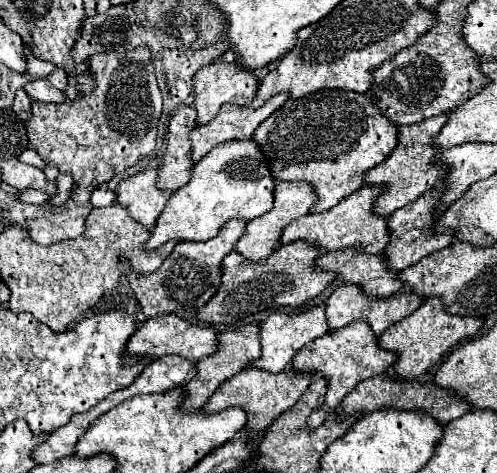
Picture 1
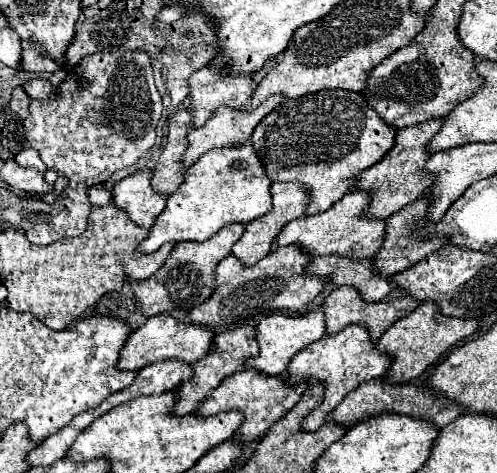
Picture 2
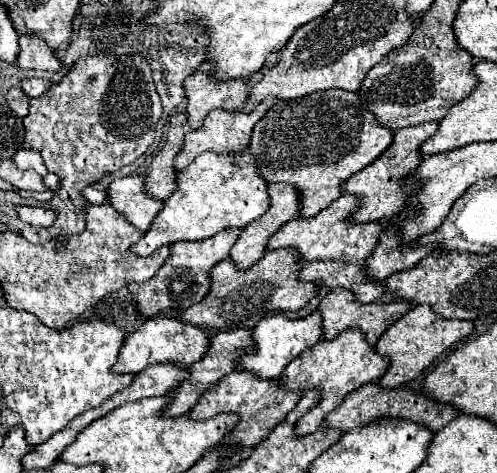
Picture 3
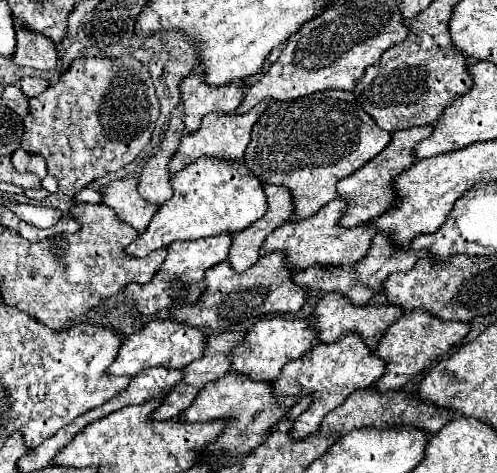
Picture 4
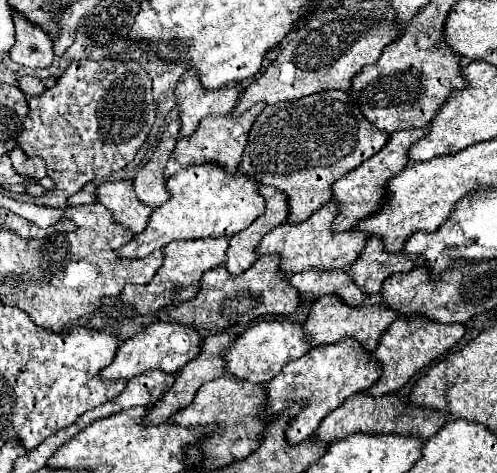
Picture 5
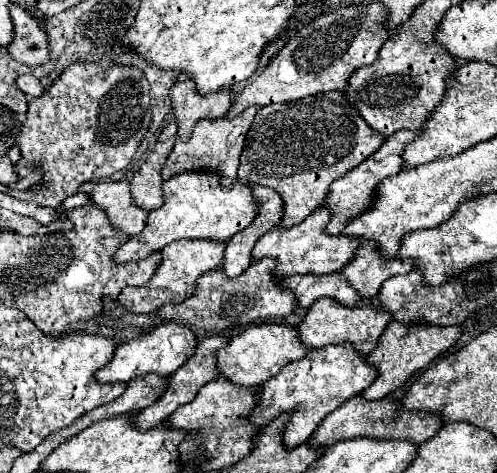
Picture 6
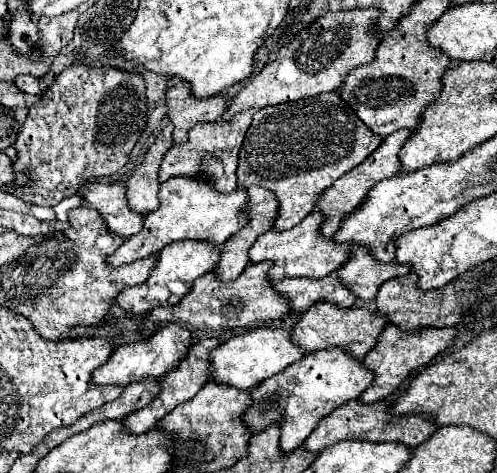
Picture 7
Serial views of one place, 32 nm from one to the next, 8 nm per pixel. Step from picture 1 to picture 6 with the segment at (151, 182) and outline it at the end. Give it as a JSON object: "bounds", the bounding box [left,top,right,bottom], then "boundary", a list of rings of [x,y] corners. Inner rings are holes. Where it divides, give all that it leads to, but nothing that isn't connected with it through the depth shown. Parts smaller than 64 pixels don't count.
{"bounds":[90,182,148,236],"boundary":[[[100,182],[90,192],[92,202],[108,212],[108,218],[124,234],[136,236],[144,230],[148,210],[134,204],[130,194],[130,182]]]}

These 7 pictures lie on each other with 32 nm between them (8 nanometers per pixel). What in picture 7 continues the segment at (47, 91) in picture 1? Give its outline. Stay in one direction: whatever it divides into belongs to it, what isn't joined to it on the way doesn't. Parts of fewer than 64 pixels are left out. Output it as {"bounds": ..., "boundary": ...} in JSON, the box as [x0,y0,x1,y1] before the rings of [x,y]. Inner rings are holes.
{"bounds":[14,74,42,96],"boundary":[[[26,74],[26,76],[16,76],[14,84],[16,84],[22,92],[26,92],[26,94],[32,94],[32,96],[40,96],[40,94],[42,94],[40,82],[38,82],[36,76],[30,76],[30,74]]]}

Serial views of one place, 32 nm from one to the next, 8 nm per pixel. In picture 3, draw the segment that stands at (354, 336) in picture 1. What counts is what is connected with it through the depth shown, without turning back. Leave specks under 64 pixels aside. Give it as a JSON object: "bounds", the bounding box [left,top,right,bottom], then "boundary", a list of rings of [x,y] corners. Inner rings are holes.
{"bounds":[280,328,388,434],"boundary":[[[348,328],[344,332],[340,332],[334,340],[320,340],[316,342],[314,346],[306,348],[296,360],[292,360],[282,378],[280,378],[280,384],[282,388],[288,388],[288,390],[296,390],[296,392],[304,392],[304,390],[312,390],[312,388],[320,388],[322,390],[322,400],[320,404],[316,404],[308,414],[304,414],[296,426],[296,434],[312,434],[316,432],[326,414],[332,412],[344,398],[346,394],[350,394],[352,390],[360,388],[362,384],[368,384],[368,382],[378,382],[386,368],[388,368],[388,358],[380,356],[366,340],[364,332],[360,328]]]}

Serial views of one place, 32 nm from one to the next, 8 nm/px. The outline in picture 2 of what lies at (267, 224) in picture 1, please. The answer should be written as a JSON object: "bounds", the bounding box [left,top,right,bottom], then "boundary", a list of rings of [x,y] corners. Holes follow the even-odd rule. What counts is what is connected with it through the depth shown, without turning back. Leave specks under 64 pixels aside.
{"bounds":[232,182,310,266],"boundary":[[[274,182],[274,184],[272,184],[272,194],[274,194],[274,206],[272,206],[272,210],[266,212],[264,216],[260,216],[258,220],[248,222],[248,224],[246,224],[248,228],[244,230],[242,238],[240,238],[240,240],[234,244],[234,248],[232,248],[234,256],[240,258],[240,262],[242,262],[244,266],[256,264],[258,260],[266,258],[266,256],[272,252],[272,244],[274,244],[276,236],[280,234],[280,230],[282,230],[288,222],[292,222],[292,220],[304,216],[306,208],[308,208],[308,204],[310,204],[308,188],[306,188],[304,184],[298,184],[298,182]]]}

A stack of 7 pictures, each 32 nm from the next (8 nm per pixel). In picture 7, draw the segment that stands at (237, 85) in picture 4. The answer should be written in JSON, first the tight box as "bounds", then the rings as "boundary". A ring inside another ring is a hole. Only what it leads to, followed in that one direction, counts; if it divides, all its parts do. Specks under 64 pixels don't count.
{"bounds":[168,80,228,142],"boundary":[[[184,80],[174,82],[168,88],[168,118],[176,126],[174,142],[184,142],[188,130],[196,122],[216,122],[228,108],[226,94],[216,94],[210,98],[192,96],[190,86]]]}

